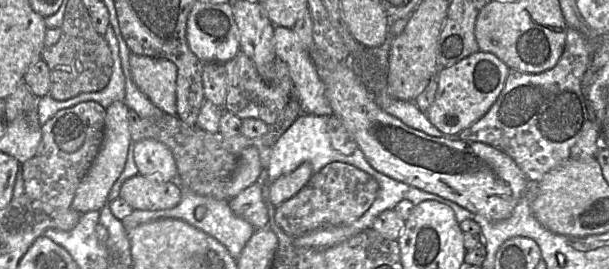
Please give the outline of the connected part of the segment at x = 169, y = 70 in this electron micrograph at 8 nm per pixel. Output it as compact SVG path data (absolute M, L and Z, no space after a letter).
M133 53L129 64L138 89L163 112L176 115L176 65L167 59Z

